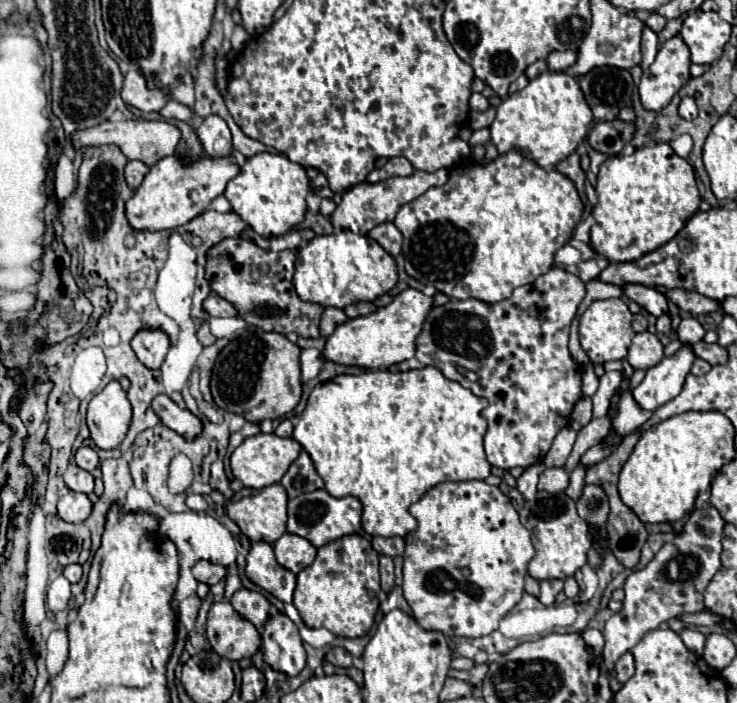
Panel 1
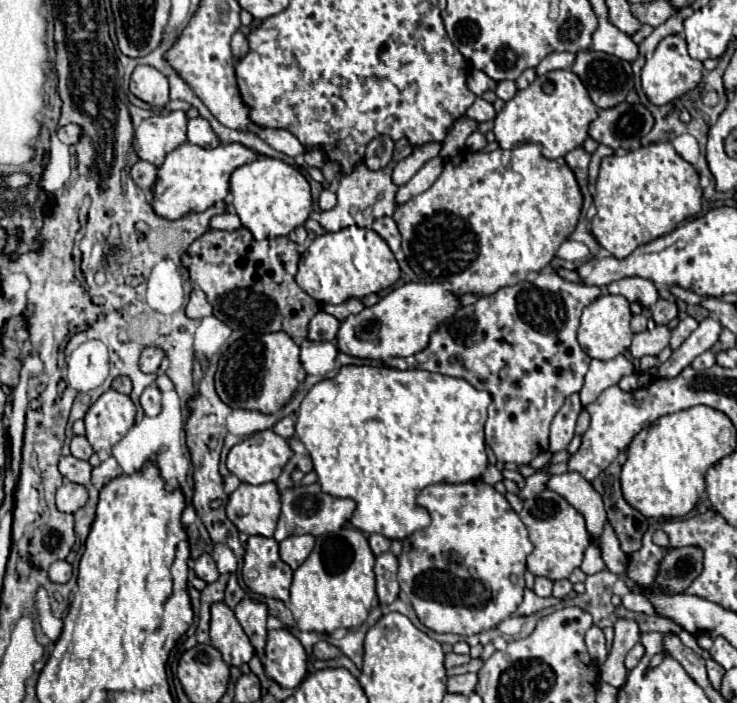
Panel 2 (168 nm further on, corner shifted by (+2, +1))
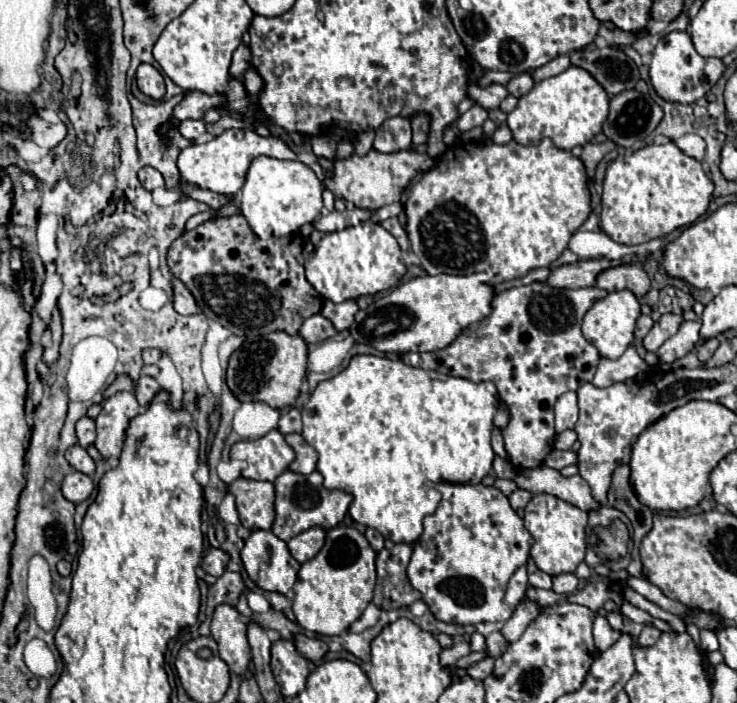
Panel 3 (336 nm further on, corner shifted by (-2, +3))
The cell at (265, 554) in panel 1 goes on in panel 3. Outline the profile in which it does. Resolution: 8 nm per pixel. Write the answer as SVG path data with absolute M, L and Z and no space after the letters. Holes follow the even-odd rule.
M253 531L241 549L247 575L265 591L289 593L297 581L299 563L291 557L287 543L271 531Z

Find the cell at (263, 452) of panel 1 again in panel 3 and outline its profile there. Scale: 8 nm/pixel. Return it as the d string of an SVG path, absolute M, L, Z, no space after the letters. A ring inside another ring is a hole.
M273 429L255 441L237 441L231 447L231 459L245 461L243 477L275 481L275 477L287 471L289 463L295 459L295 451L285 443L285 437Z

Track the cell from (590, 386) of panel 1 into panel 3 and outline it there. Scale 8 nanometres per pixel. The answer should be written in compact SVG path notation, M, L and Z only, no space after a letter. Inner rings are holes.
M563 393L555 403L555 433L563 433L565 429L573 429L577 423L577 395Z

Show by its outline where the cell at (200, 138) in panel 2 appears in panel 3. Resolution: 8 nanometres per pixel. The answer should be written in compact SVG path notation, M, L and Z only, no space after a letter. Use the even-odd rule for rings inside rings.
M185 119L185 121L179 123L179 131L185 139L197 141L205 133L205 123L199 121L199 119Z

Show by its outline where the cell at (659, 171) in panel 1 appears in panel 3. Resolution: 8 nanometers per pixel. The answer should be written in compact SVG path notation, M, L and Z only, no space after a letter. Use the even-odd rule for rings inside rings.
M673 141L665 145L645 145L631 155L615 159L607 167L601 225L617 243L641 245L695 223L707 213L711 193L713 181L705 175L701 163L685 155Z

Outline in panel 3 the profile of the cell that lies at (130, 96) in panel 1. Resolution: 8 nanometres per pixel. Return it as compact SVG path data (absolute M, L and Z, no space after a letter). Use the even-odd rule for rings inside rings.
M141 63L139 69L137 69L136 83L139 85L139 89L155 99L155 101L161 101L163 95L165 95L165 83L163 83L163 75L153 67L153 65L147 65L147 63Z

